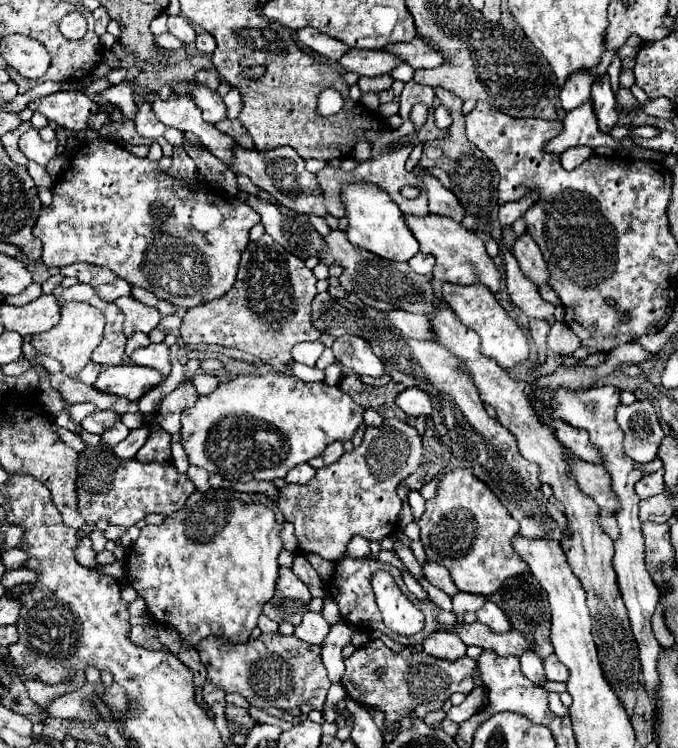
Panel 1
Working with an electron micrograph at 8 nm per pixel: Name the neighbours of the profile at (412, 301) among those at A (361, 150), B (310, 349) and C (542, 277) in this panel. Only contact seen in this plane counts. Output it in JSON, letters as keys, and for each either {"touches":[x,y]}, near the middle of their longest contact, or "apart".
{"A":"apart","B":"apart","C":"apart"}

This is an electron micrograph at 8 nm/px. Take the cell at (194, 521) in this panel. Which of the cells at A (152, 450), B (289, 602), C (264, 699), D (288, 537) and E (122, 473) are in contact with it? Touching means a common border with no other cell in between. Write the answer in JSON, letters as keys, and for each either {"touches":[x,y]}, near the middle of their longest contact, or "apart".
{"A":"apart","B":{"touches":[273,593]},"C":{"touches":[221,638]},"D":{"touches":[280,536]},"E":{"touches":[182,507]}}

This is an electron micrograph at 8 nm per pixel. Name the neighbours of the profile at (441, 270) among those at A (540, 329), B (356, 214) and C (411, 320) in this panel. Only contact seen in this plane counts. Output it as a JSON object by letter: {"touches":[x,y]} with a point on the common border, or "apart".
{"A":"apart","B":{"touches":[412,232]},"C":"apart"}

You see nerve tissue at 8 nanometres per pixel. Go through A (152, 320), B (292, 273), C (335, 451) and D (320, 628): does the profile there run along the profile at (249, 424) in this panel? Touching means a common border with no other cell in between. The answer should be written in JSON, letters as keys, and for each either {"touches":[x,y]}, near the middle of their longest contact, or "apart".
{"A":"apart","B":{"touches":[282,373]},"C":{"touches":[324,450]},"D":"apart"}

